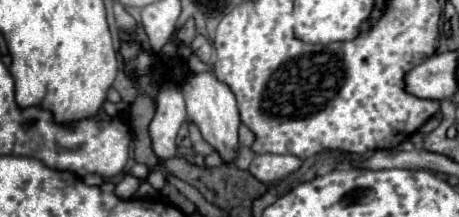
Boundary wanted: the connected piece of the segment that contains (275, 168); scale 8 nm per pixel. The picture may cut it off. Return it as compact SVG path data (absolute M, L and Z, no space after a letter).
M264 153L256 155L248 167L248 171L262 183L272 183L280 181L282 177L294 173L300 169L302 159L296 155L274 155L274 153Z

